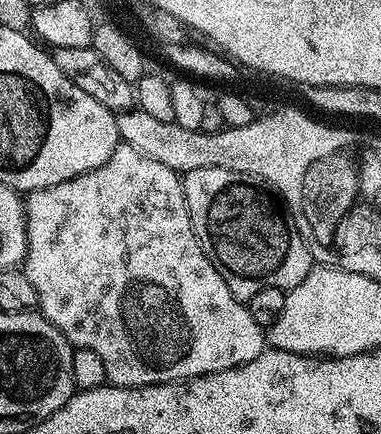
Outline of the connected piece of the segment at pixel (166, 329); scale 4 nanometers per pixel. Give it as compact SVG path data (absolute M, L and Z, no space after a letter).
M119 142L118 147L96 169L83 175L72 177L60 185L45 187L39 191L31 191L25 196L26 208L26 257L24 270L28 281L32 281L38 294L37 310L49 323L60 329L63 337L74 347L92 349L104 361L107 380L115 387L147 387L157 383L176 383L187 379L195 379L197 375L207 375L217 371L227 371L242 363L252 361L264 350L264 329L252 321L249 306L238 299L228 289L224 277L220 277L212 261L204 253L198 243L196 233L192 229L192 221L188 213L188 205L184 197L182 180L179 172L168 169L168 165L160 165L140 149L132 149L132 145Z

